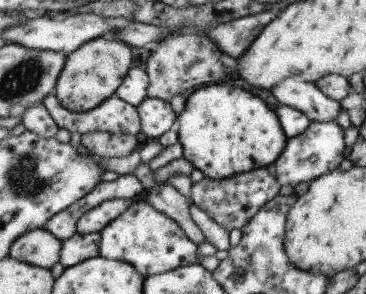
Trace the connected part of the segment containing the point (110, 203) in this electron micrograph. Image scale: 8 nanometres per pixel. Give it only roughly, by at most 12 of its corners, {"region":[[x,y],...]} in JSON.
{"region":[[111,199],[89,209],[76,232],[100,233],[132,199]]}

